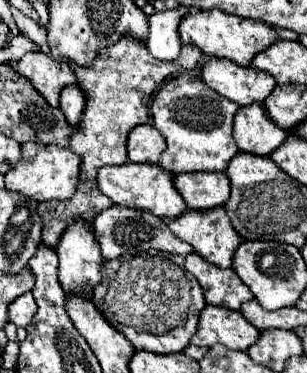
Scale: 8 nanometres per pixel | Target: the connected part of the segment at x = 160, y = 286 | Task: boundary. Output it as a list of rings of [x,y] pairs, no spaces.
[[[146,252],[138,256],[120,256],[110,262],[106,260],[102,266],[102,284],[108,288],[104,304],[98,306],[102,316],[114,328],[118,328],[136,350],[146,350],[154,354],[176,354],[190,344],[192,336],[198,330],[198,316],[206,306],[206,300],[198,280],[190,272],[186,272],[182,256],[172,256],[164,252]]]

